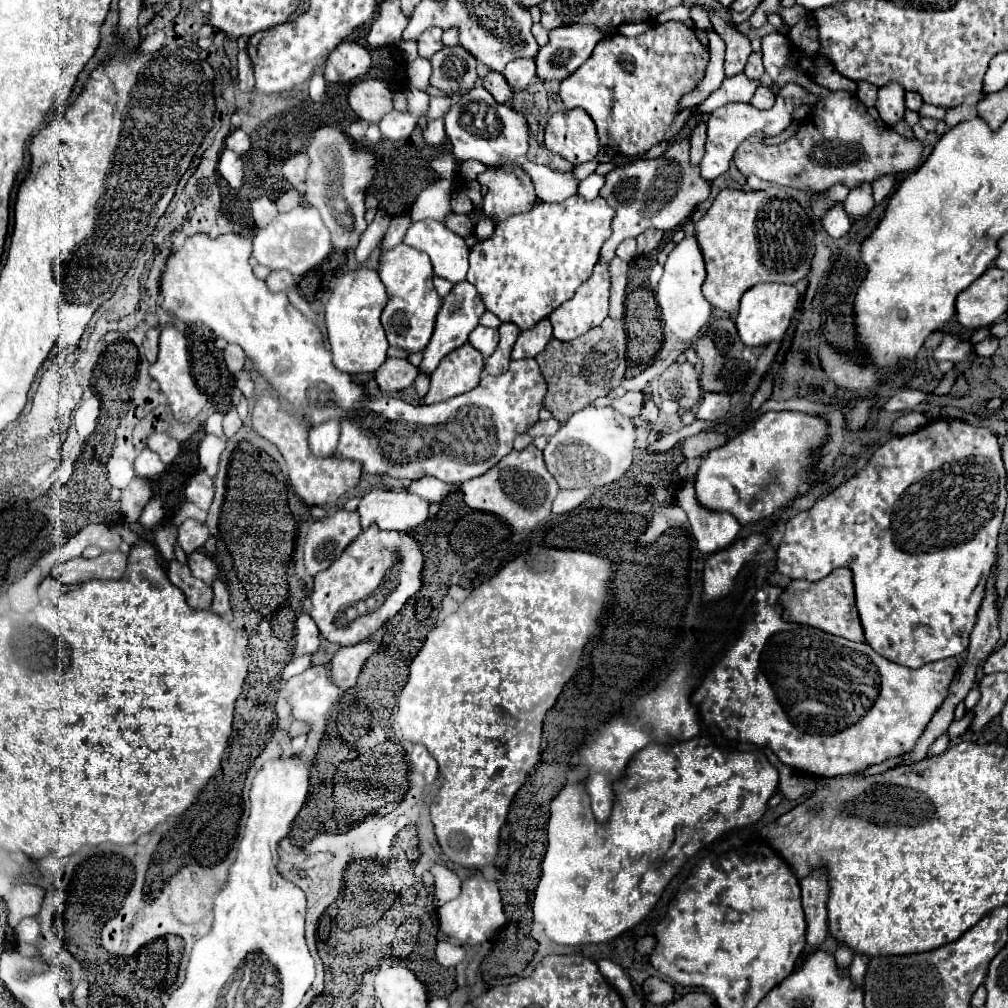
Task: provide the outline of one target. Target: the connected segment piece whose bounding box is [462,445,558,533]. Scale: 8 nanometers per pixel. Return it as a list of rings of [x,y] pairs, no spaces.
[[[528,445],[522,451],[512,451],[506,455],[500,463],[496,463],[496,467],[492,467],[492,471],[486,471],[486,475],[464,483],[462,493],[468,507],[494,513],[506,519],[518,533],[522,533],[534,529],[550,515],[558,485],[544,465],[542,451],[538,451],[534,445]]]

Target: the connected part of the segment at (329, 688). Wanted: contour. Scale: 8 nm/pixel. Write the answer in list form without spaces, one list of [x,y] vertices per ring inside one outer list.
[[[312,665],[288,681],[288,703],[292,705],[292,715],[310,725],[314,733],[324,731],[326,713],[340,697],[340,689],[326,677],[326,673],[328,669],[324,665]]]

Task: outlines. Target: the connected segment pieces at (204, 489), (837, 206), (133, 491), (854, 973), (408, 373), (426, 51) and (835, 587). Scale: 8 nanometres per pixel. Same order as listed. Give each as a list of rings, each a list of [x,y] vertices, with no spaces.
[[[204,471],[194,473],[186,487],[186,499],[196,503],[202,511],[208,511],[208,507],[212,505],[212,495],[214,495],[214,481]]]
[[[840,201],[834,203],[832,207],[828,207],[828,209],[824,211],[824,215],[822,215],[820,221],[822,221],[822,227],[826,229],[826,233],[828,233],[830,237],[834,237],[834,239],[846,235],[848,229],[850,229],[850,217],[848,217],[848,213],[844,211],[844,205],[842,205]]]
[[[138,477],[128,485],[128,489],[122,491],[120,509],[122,509],[122,513],[124,513],[124,517],[126,517],[128,523],[136,523],[138,521],[140,511],[150,501],[150,497],[152,497],[150,487],[146,485],[146,481],[142,481]]]
[[[854,955],[852,967],[850,967],[850,979],[852,979],[852,983],[858,985],[858,987],[862,987],[862,983],[864,983],[866,963],[868,963],[868,959],[866,959],[864,955]]]
[[[386,359],[380,369],[376,371],[376,383],[382,391],[394,393],[402,391],[404,387],[410,387],[418,375],[418,369],[408,359]]]
[[[430,27],[418,37],[418,53],[420,53],[420,57],[430,59],[442,47],[444,45],[442,45],[442,31],[440,31],[440,27]]]
[[[834,569],[828,577],[810,583],[810,581],[792,581],[780,595],[784,607],[784,621],[796,621],[804,625],[818,627],[830,635],[846,637],[850,641],[864,641],[864,629],[854,601],[854,583],[850,569]]]

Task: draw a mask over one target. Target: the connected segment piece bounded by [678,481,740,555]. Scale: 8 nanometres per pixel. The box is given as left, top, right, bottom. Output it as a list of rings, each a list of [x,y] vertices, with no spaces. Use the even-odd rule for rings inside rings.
[[[688,481],[682,487],[682,491],[678,493],[678,503],[688,513],[698,551],[710,555],[710,553],[716,553],[716,551],[728,547],[736,539],[736,535],[740,531],[740,523],[728,513],[704,511],[704,507],[700,507],[696,503],[692,481]]]

